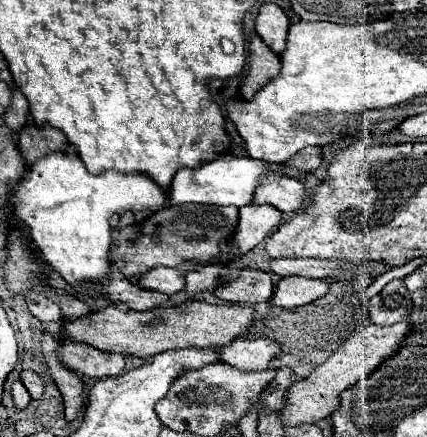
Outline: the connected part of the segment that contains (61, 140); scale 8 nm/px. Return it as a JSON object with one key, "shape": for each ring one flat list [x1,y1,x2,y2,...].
{"shape":[[29,121,27,129,23,129,23,133,19,133,17,147,19,147,25,163,35,163,39,157,45,157,49,153,67,151,69,141,59,129,53,129,49,125,39,129,33,125,33,121]]}

